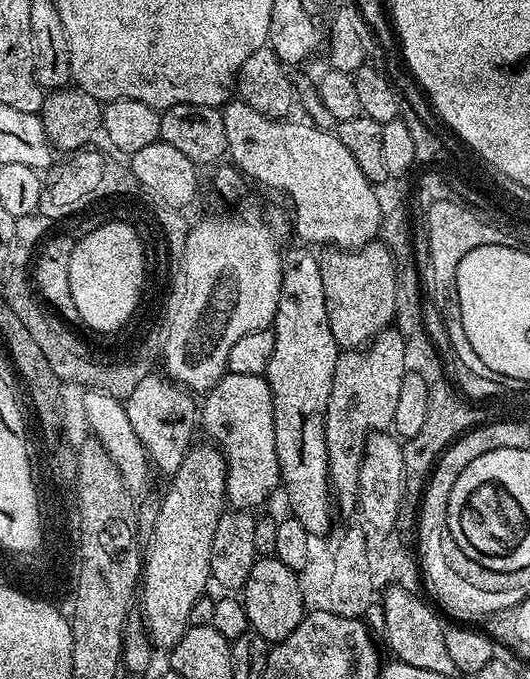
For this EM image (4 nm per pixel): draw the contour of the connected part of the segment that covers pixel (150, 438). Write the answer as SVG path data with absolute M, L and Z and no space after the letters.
M153 374L138 382L134 394L130 394L123 405L131 429L137 434L149 461L155 467L157 464L167 470L182 466L182 458L193 443L192 431L198 428L197 397L189 389L171 382L165 375Z

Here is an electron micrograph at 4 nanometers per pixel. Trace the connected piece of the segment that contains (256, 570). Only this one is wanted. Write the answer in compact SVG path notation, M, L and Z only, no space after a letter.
M256 558L242 589L242 603L246 610L248 627L269 642L285 640L303 622L306 615L301 578L278 559Z

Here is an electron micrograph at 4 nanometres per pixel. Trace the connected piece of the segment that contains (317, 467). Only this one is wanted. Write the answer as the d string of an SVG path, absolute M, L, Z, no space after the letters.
M303 247L300 248L296 248L292 253L287 253L284 256L284 281L274 321L276 337L274 338L274 350L270 354L266 379L274 402L274 434L276 435L282 492L284 488L285 494L288 495L288 504L292 507L291 515L305 527L309 536L317 538L332 524L334 492L330 487L328 475L324 411L330 402L338 345L328 325L319 259L315 255L312 257L310 253L303 252L303 250L308 251Z

